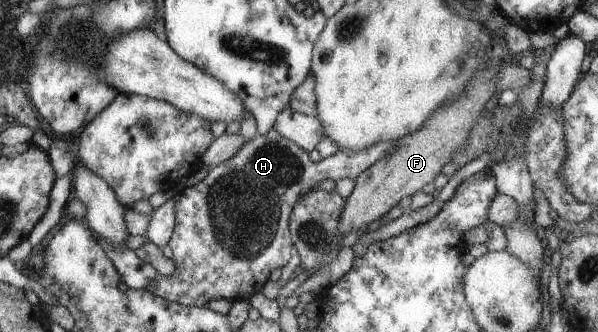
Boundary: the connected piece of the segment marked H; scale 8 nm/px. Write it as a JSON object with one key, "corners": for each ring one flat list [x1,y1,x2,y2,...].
{"corners":[[274,129,268,131,266,134,258,135,253,139,250,139,240,150,228,160,217,164,215,167,212,167,209,170,209,173,206,175,204,180,201,180,198,184,192,185,191,187,186,187,180,191,177,191,174,196,175,202,175,219,176,226,174,227,171,239,169,240,169,246,172,249,173,256,172,260,175,266,173,274,169,275,160,275,157,279,151,280,151,283,148,283,147,291,154,294,154,296,159,296,164,300,172,301,173,303,178,303,184,306,195,306,195,307,204,307,206,302,210,300,220,300,226,298,229,302,244,301,247,297,252,297,254,294,260,292,262,286,266,286,264,282,268,280,270,272,276,270,276,268,282,268,294,254,297,254,296,248,292,246,292,241,290,240,290,233,288,232,288,225,291,220,292,208,295,208,295,204,303,198,307,192,312,191,312,188,326,178,331,178,334,181,338,181,342,178,353,178,356,179,360,174,362,174,367,168,370,168,377,160,380,160,380,157,383,157,386,153,389,153,394,147,395,142,382,142,375,144,374,147,367,148,363,151,352,152,350,150,343,151,340,149,338,152,330,155,327,158,323,158,320,162,310,162,308,154,304,149,301,149,299,145,286,140,280,136,279,132,276,132]]}

